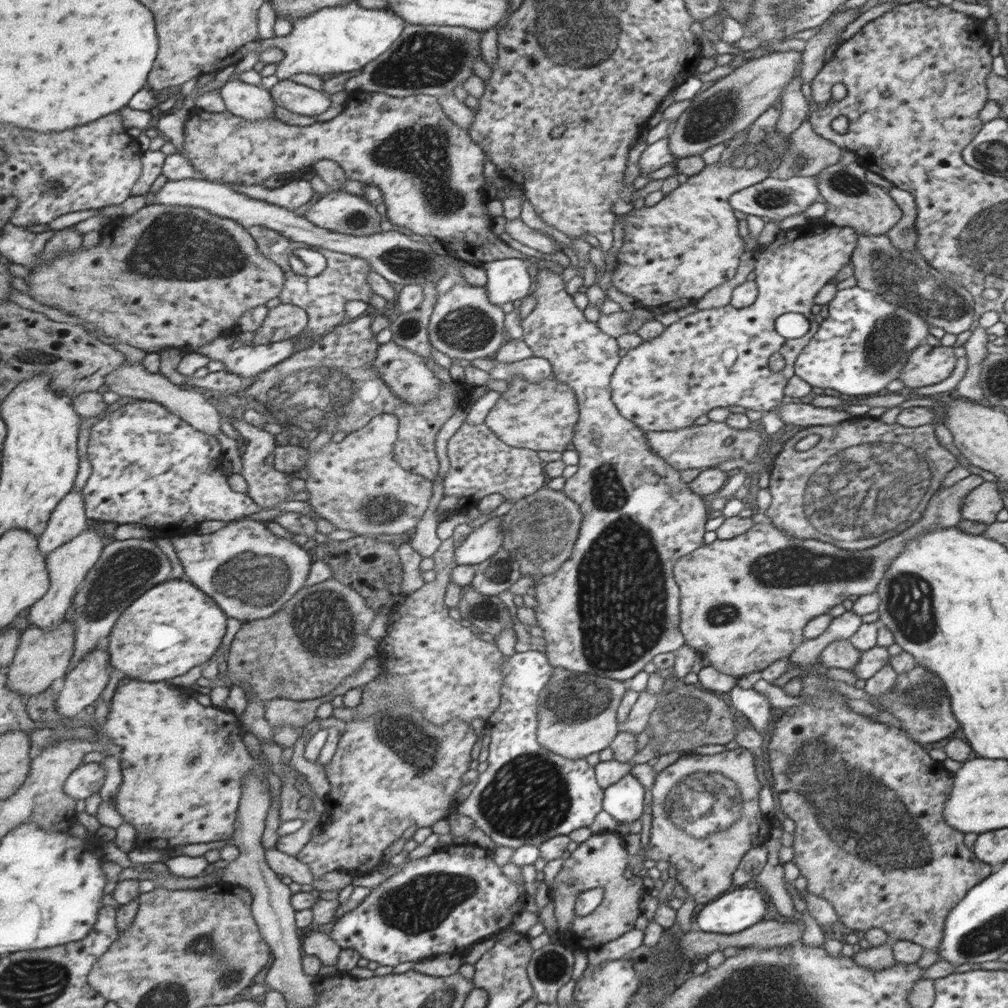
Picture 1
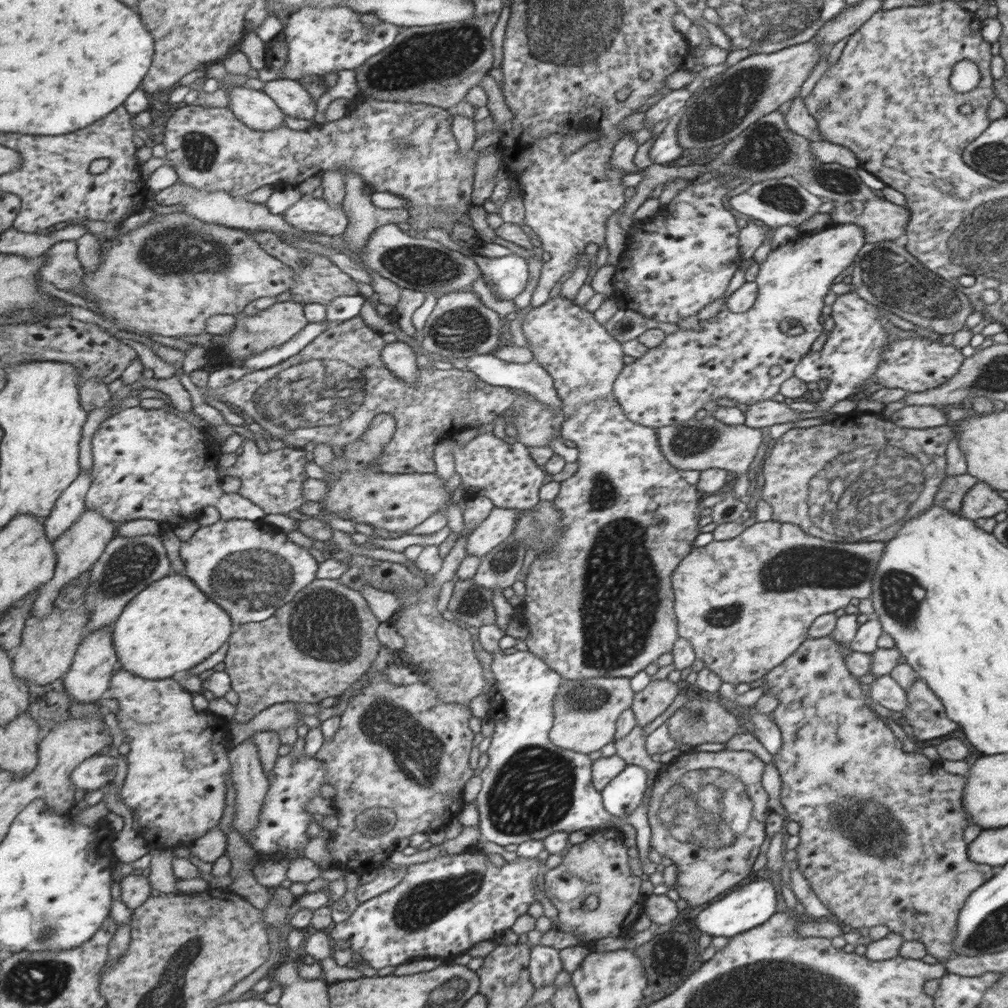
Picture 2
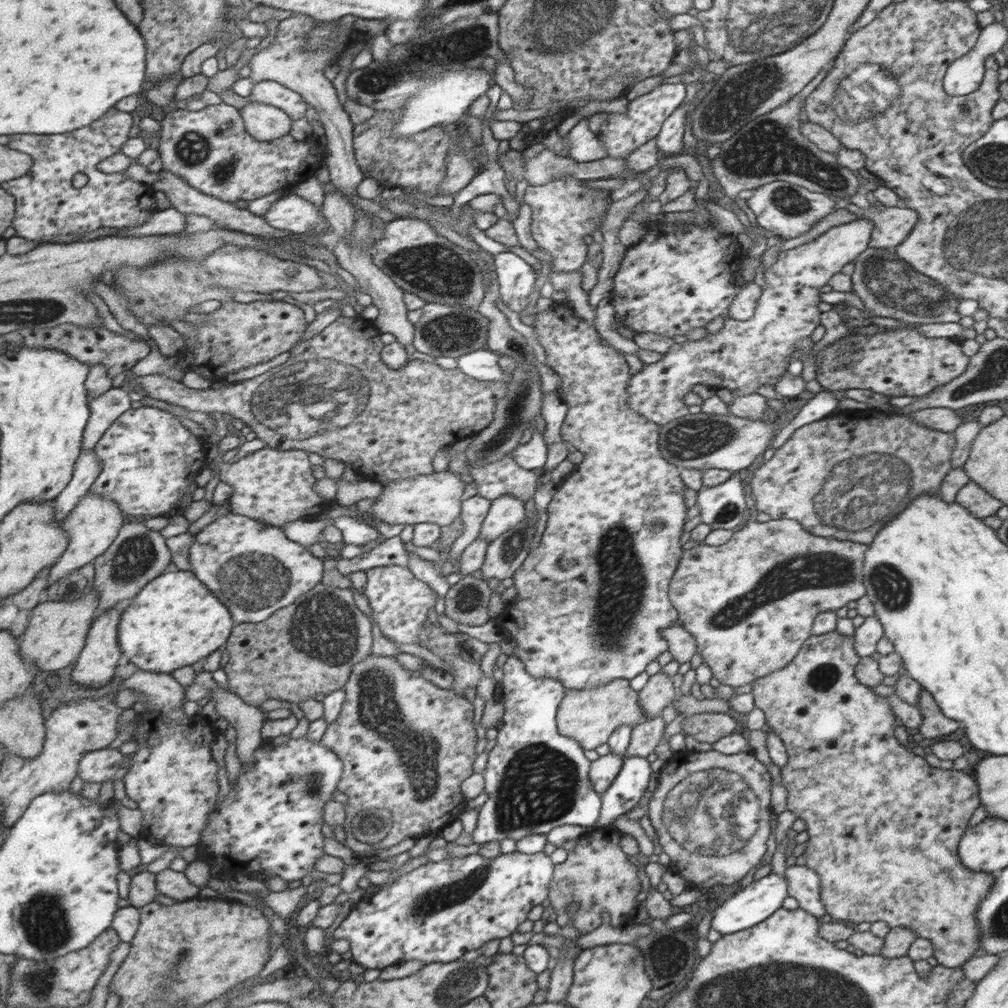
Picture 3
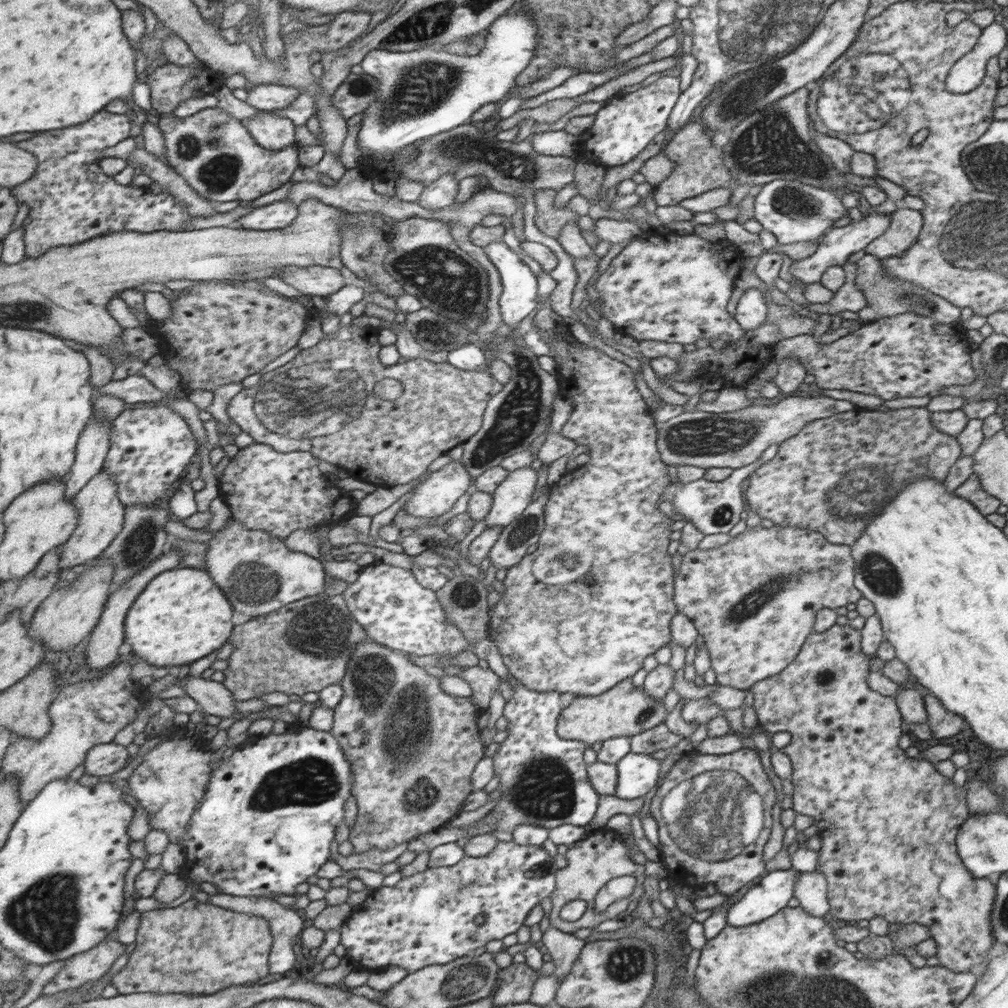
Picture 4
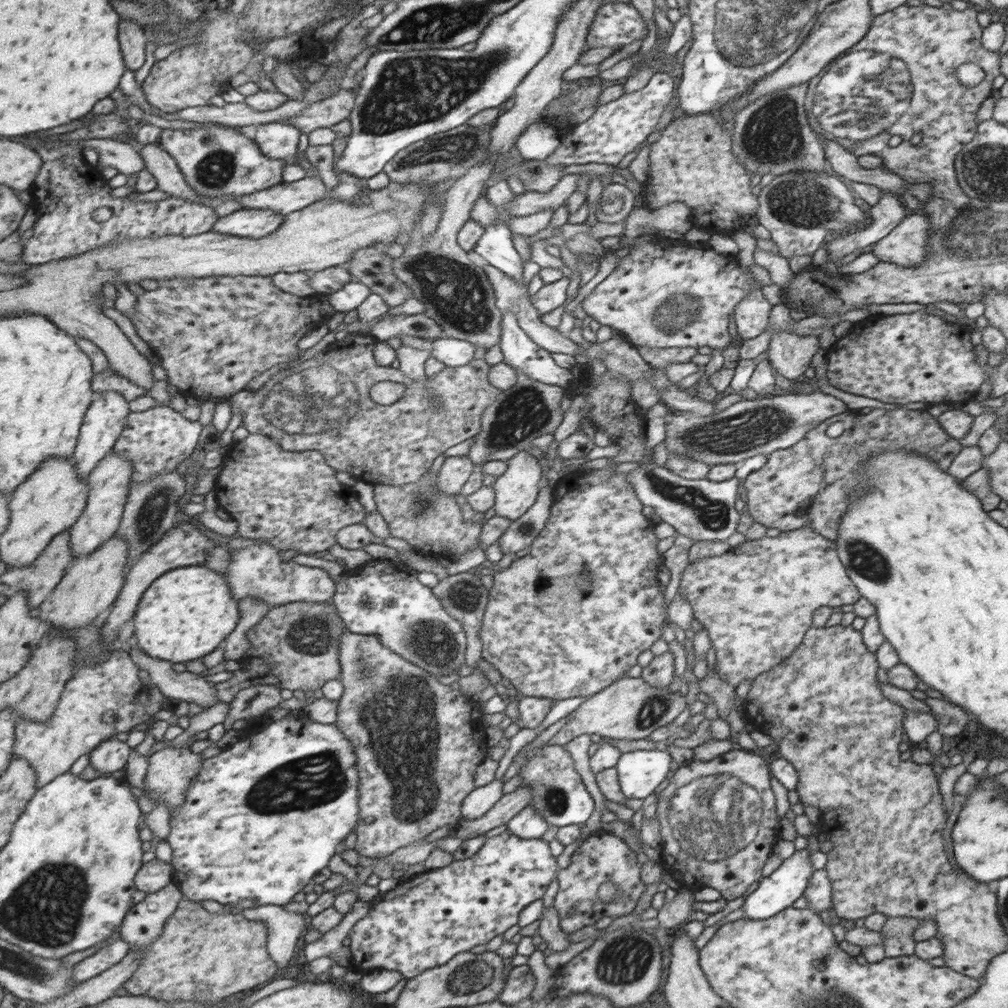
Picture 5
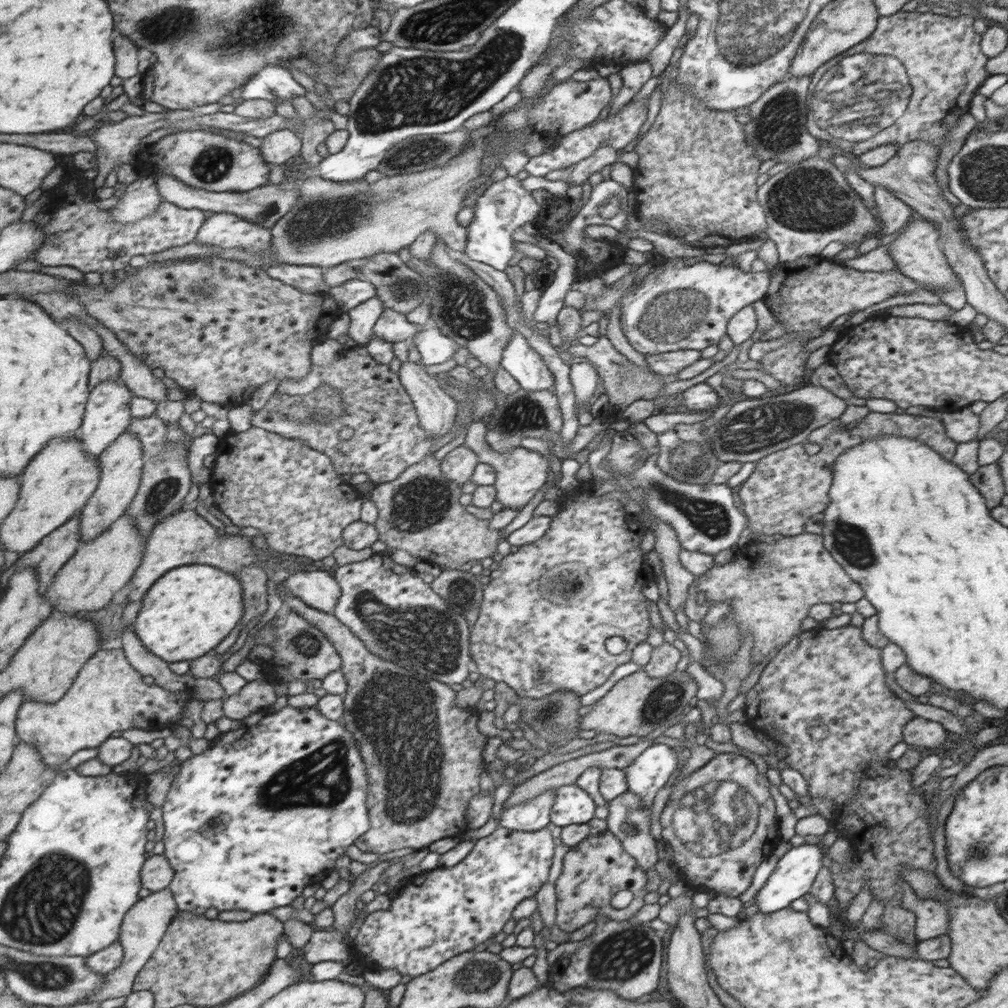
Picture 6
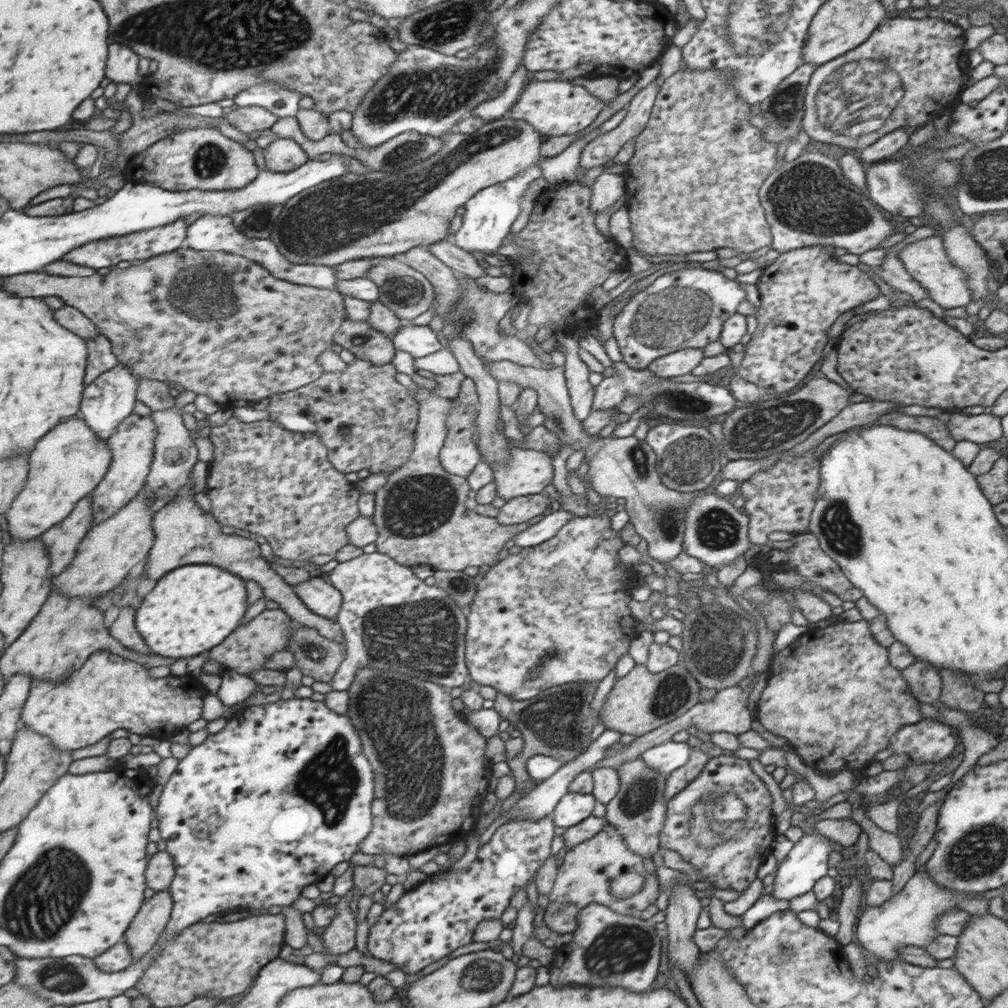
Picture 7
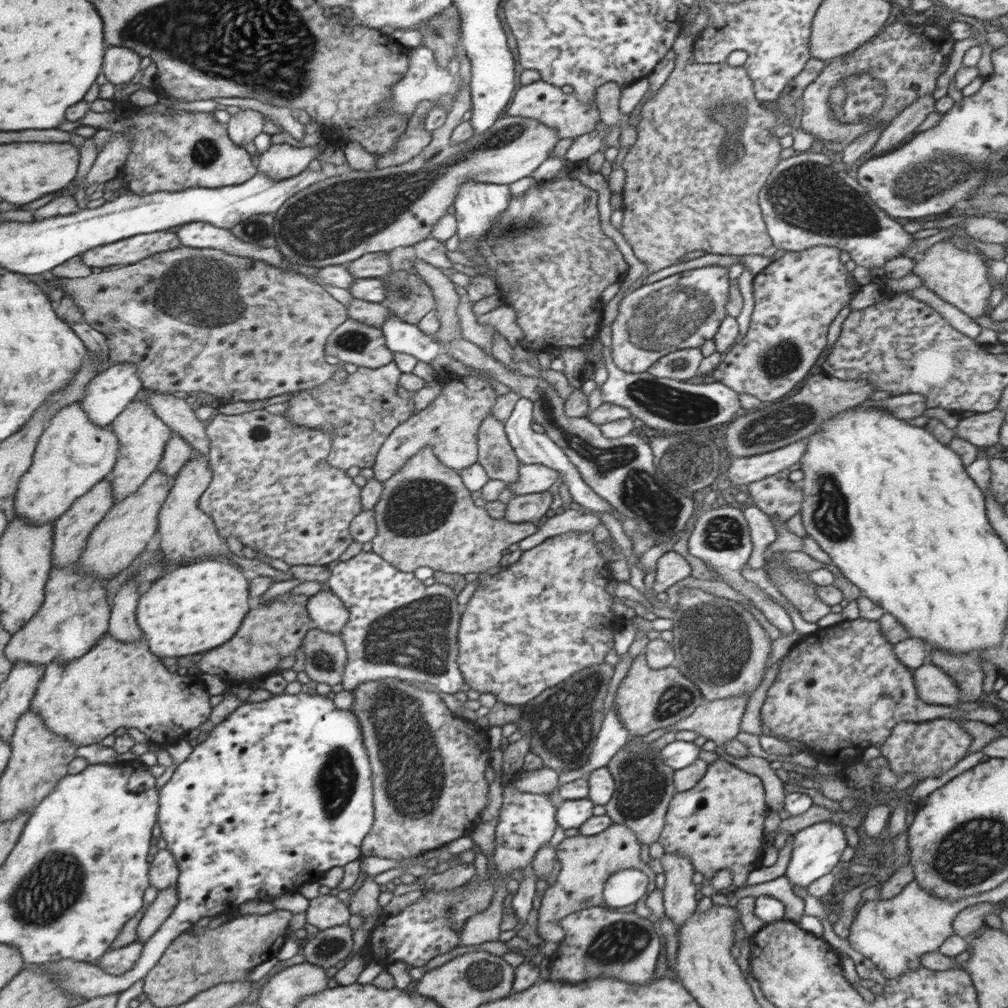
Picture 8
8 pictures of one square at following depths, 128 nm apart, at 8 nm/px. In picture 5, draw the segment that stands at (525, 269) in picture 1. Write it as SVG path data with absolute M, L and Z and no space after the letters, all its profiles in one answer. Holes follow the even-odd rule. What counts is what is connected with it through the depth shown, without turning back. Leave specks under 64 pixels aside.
M495 221L487 226L479 240L473 245L471 252L478 256L484 264L491 265L509 278L516 280L516 283L526 287L527 284L524 284L521 278L521 258L513 249L512 232L507 230L507 227L503 221ZM503 313L500 320L499 350L502 361L514 370L520 370L527 378L564 387L572 379L570 369L555 365L543 347L537 346L517 326L515 313Z

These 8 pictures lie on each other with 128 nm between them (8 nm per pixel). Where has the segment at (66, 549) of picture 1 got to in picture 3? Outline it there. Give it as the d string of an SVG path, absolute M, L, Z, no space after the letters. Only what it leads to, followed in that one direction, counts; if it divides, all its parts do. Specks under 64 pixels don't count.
M90 490L63 524L71 543L69 543L68 549L59 557L56 564L51 567L48 578L49 585L55 584L57 580L64 576L75 577L77 568L83 568L87 564L94 563L98 557L108 553L113 542L116 542L117 536L125 527L123 515L117 502L103 495L95 494Z

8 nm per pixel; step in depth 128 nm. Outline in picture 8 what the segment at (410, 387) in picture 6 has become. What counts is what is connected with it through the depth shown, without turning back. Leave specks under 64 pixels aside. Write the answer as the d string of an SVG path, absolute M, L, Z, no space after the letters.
M424 446L420 452L409 458L399 472L383 481L381 495L372 511L375 515L376 537L371 541L370 552L389 558L393 566L409 573L413 573L418 566L468 576L477 576L486 570L495 572L501 568L501 562L505 562L505 555L510 553L509 546L537 531L537 523L506 522L489 516L487 510L477 506L477 498L473 498L473 491L464 485L461 473L446 467L433 454L430 446Z

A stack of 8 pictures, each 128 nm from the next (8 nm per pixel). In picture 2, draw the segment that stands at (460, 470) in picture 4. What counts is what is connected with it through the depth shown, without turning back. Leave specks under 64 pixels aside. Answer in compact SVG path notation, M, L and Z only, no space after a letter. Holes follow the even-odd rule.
M378 414L370 422L364 436L346 444L342 456L334 457L331 463L325 466L324 470L337 480L325 481L329 491L324 499L318 501L321 509L334 514L349 515L349 520L355 526L369 525L373 530L383 529L395 536L405 534L429 516L445 511L446 526L450 531L460 534L464 521L462 502L458 499L457 492L452 492L451 495L447 493L443 479L436 474L387 474L367 467L369 463L381 457L385 443L392 437L395 427L396 422L390 414ZM448 500L452 503L448 503Z

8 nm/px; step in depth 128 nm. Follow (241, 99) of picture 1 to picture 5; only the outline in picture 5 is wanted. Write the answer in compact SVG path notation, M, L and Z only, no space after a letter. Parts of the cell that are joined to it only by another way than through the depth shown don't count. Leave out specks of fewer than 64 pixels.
M275 121L259 125L254 140L265 156L291 161L299 150L301 133L292 124Z

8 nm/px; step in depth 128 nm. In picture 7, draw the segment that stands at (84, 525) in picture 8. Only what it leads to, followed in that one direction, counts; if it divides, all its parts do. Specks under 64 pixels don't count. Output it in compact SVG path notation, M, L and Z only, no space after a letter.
M92 494L79 501L76 510L60 525L53 526L41 536L41 542L48 548L52 558L49 574L61 575L72 564L81 542L93 528L94 502Z

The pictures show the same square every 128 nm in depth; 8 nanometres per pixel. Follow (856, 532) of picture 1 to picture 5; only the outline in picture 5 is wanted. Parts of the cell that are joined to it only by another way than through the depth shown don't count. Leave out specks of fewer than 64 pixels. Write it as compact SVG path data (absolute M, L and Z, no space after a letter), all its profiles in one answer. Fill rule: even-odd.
M900 406L892 410L869 409L868 413L861 415L857 411L847 410L845 414L826 419L809 430L795 445L775 450L766 457L761 468L747 474L743 480L743 500L751 521L780 532L808 527L834 542L841 526L841 515L847 510L849 493L858 489L864 462L871 455L897 449L915 451L927 455L946 471L962 447L940 426L937 418L925 410ZM832 422L844 425L844 431L835 438L824 433Z

